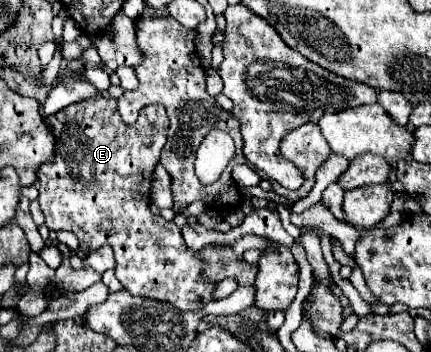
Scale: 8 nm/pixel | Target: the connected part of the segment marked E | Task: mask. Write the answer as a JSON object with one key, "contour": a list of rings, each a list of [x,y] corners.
{"contour":[[[96,97],[94,101],[78,101],[54,113],[48,123],[54,127],[56,137],[56,157],[52,165],[42,165],[38,169],[40,181],[40,209],[46,217],[48,229],[72,231],[84,253],[96,251],[110,245],[116,255],[116,277],[126,291],[140,297],[150,297],[166,301],[176,309],[200,309],[216,291],[216,281],[204,277],[206,263],[198,251],[186,247],[180,229],[160,215],[150,211],[150,191],[152,191],[152,171],[158,163],[160,151],[166,143],[168,117],[162,105],[146,105],[134,125],[126,125],[116,109],[116,99]]]}

